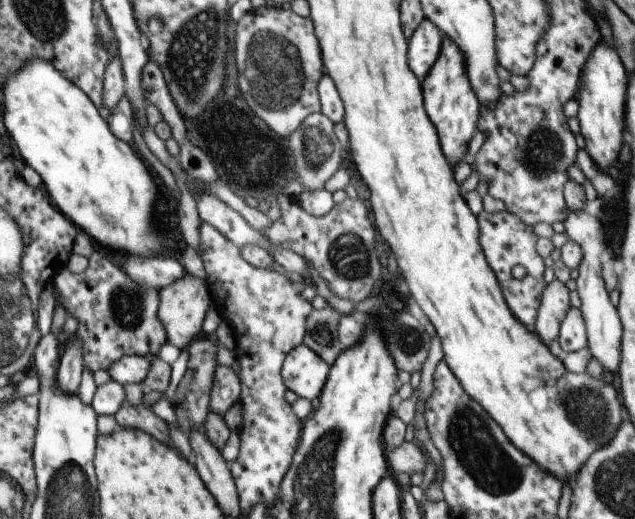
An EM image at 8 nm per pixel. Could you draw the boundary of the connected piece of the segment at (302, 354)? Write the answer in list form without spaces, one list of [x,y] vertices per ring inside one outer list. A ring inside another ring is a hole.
[[[302,343],[284,360],[281,376],[284,385],[299,398],[318,399],[329,374],[329,365],[315,351]]]

